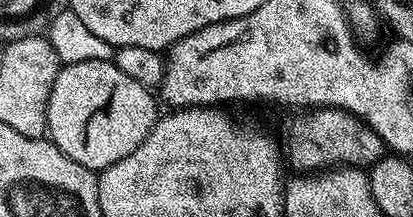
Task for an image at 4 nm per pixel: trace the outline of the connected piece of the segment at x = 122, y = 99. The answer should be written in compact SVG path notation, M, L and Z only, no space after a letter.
M114 60L82 61L63 65L49 95L47 133L55 146L65 155L69 155L69 159L81 163L87 169L102 171L125 159L125 155L133 155L133 151L137 151L137 147L145 143L160 116L161 109L158 108L160 109L160 106L157 104L156 94L141 82L125 75L125 72L116 67Z

